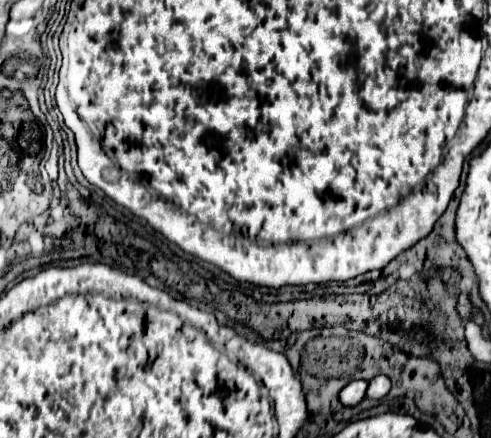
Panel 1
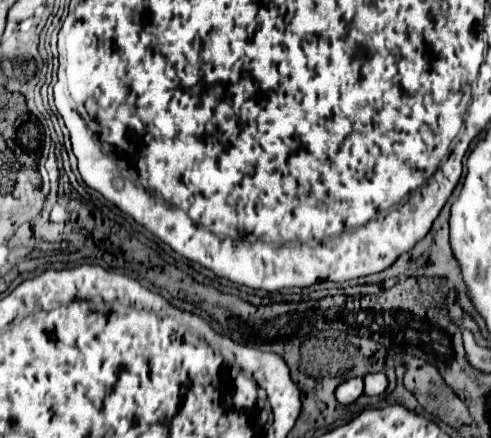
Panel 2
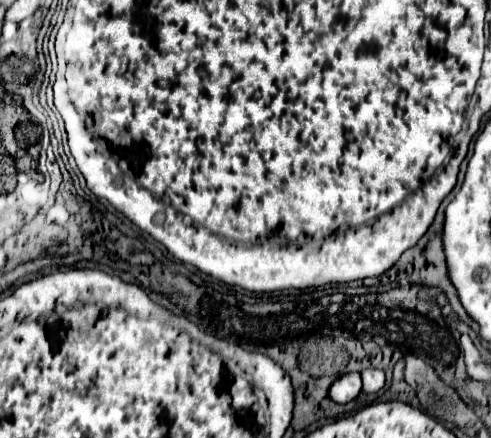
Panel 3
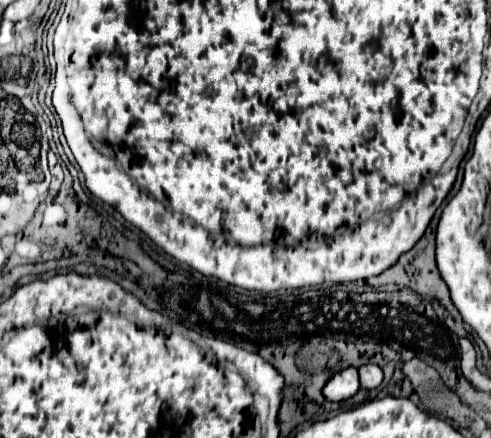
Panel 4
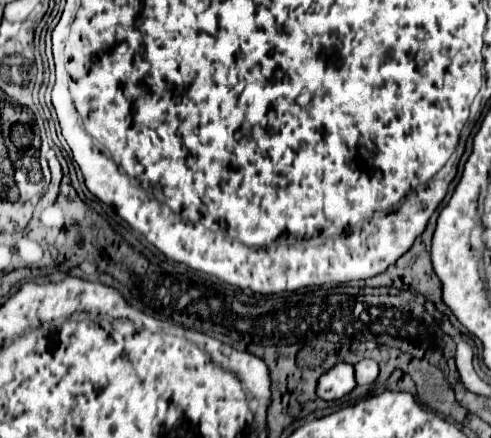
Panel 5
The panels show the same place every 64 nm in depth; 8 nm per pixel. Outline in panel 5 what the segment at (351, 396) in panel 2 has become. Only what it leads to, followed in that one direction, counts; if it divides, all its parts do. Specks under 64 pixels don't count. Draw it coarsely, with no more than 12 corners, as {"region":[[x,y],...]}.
{"region":[[340,362],[316,384],[322,400],[354,390],[354,366]]}

